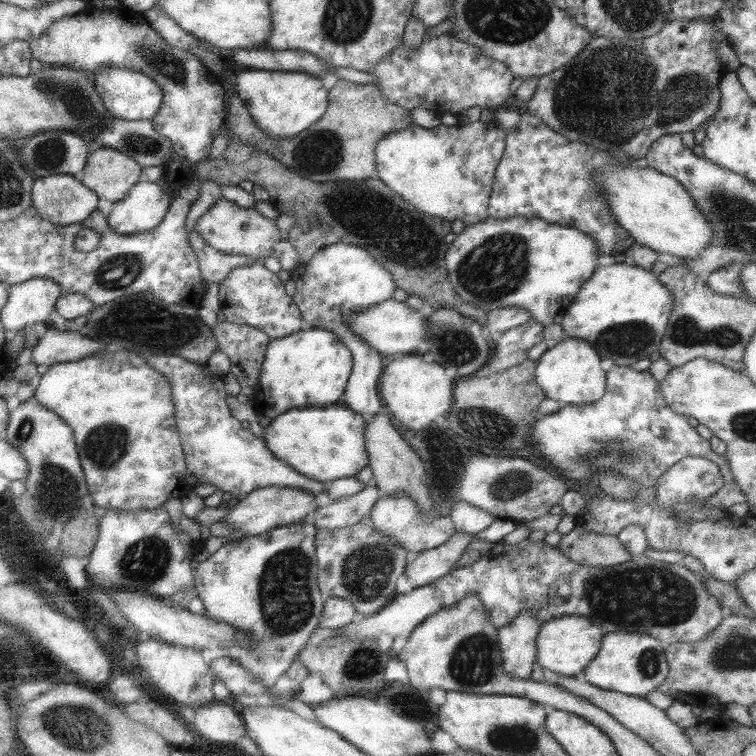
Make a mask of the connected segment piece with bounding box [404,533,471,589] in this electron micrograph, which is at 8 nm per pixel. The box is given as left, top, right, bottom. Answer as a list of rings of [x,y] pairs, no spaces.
[[[456,533],[446,544],[420,552],[411,563],[407,563],[404,573],[412,588],[428,585],[452,571],[470,543],[470,538],[466,533]]]

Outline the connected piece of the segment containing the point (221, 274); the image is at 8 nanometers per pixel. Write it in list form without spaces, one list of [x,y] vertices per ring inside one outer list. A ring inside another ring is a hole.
[[[195,230],[189,233],[188,242],[196,255],[205,288],[208,284],[219,284],[235,268],[242,268],[242,266],[259,260],[218,252],[215,248],[208,246]]]

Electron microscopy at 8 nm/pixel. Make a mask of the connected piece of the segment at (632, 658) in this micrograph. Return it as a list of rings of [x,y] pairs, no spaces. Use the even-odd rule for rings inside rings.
[[[609,632],[602,637],[596,658],[583,670],[586,680],[598,688],[644,698],[664,682],[669,666],[656,638],[639,632]]]

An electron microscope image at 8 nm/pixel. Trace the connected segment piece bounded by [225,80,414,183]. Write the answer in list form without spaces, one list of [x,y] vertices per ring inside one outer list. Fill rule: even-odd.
[[[338,80],[328,92],[328,107],[324,115],[292,138],[272,138],[260,130],[246,104],[237,94],[228,98],[228,115],[225,120],[238,140],[267,152],[302,178],[317,183],[333,180],[360,181],[376,176],[377,142],[387,134],[394,134],[414,124],[408,111],[396,104],[390,104],[380,91],[375,84],[361,85]]]

